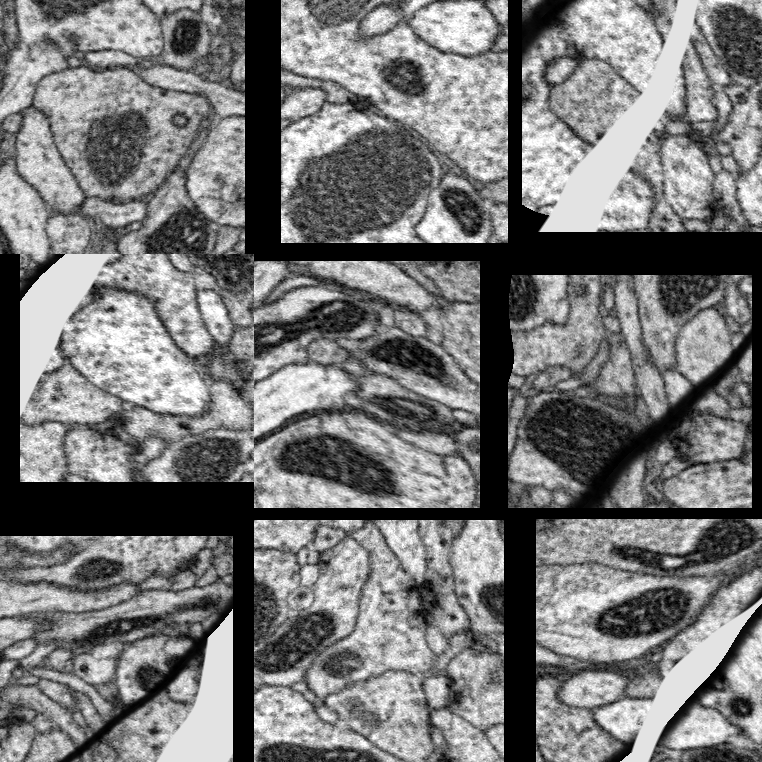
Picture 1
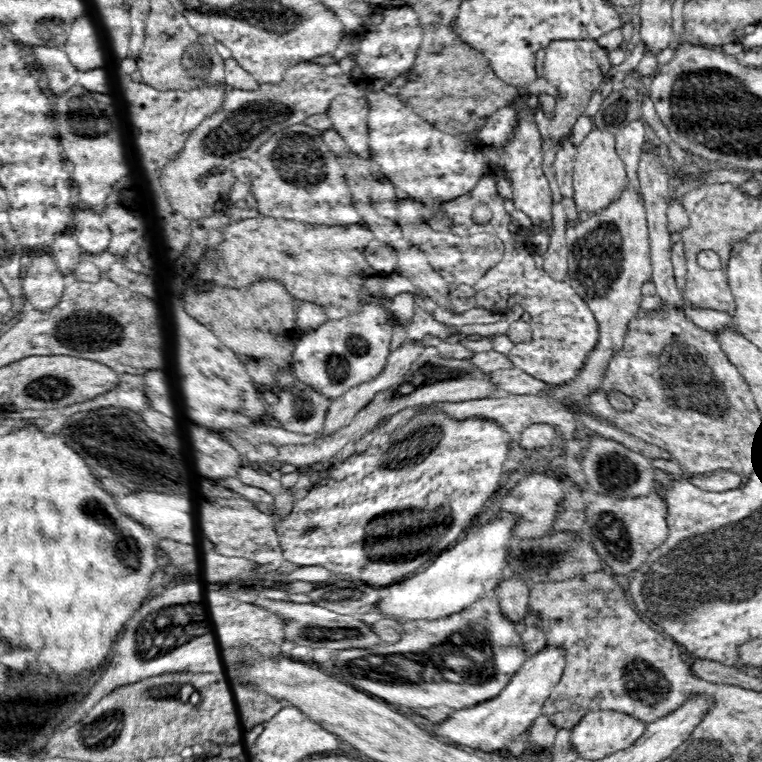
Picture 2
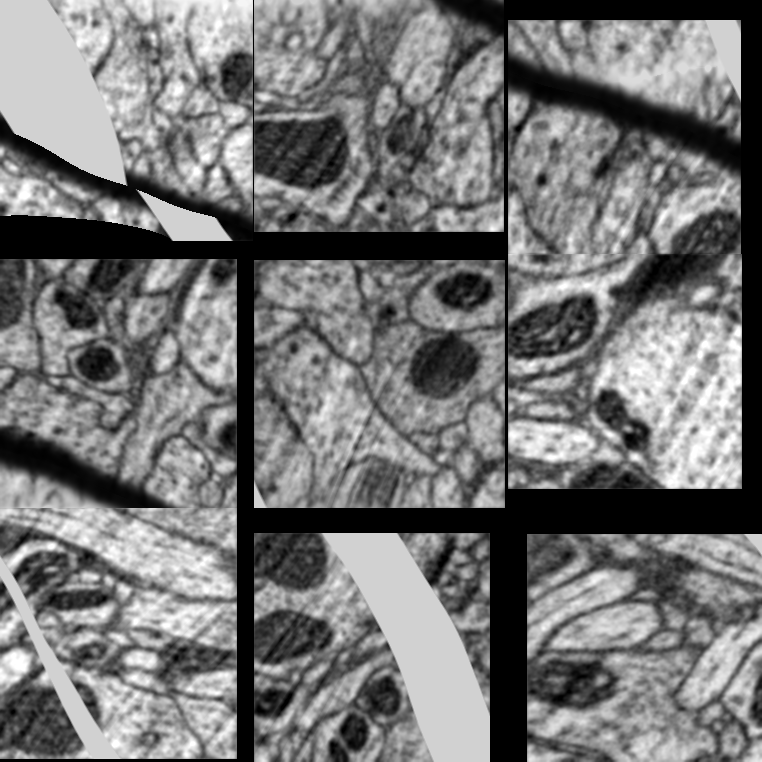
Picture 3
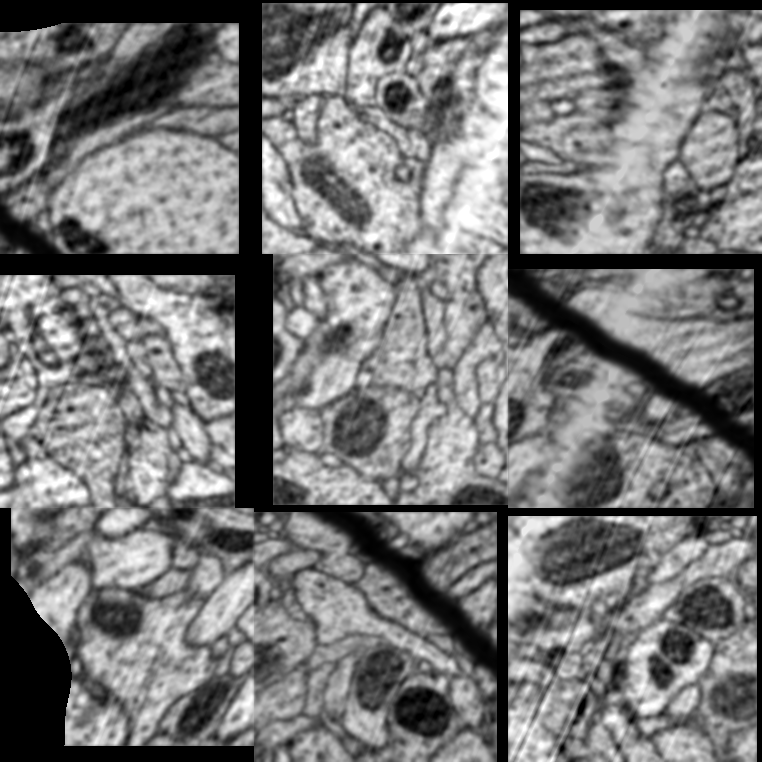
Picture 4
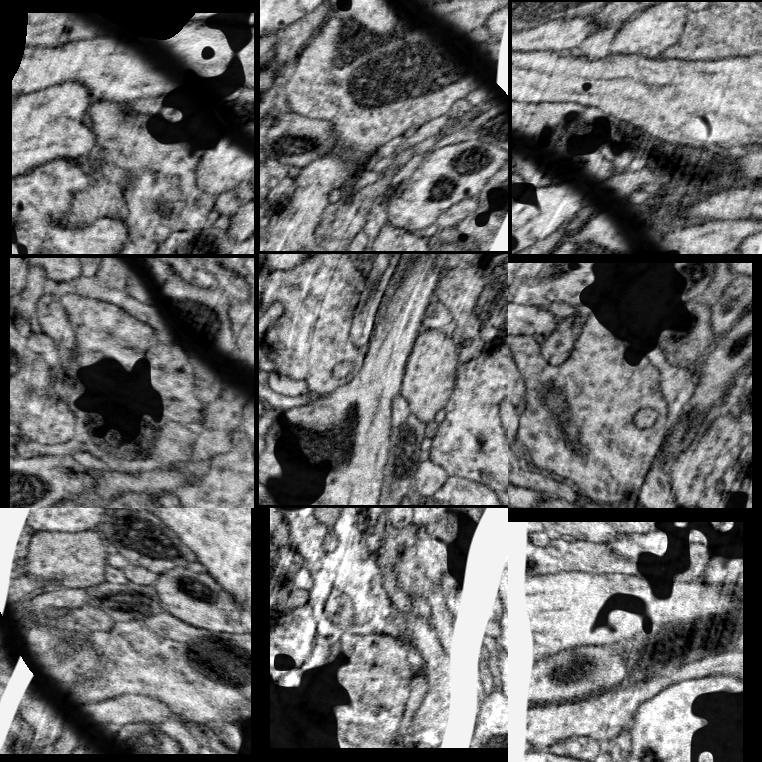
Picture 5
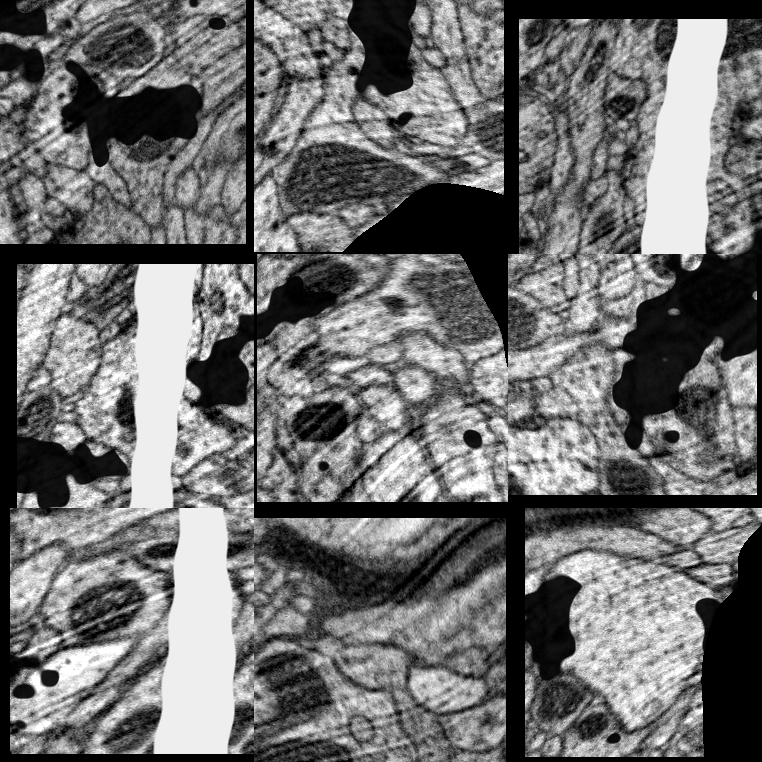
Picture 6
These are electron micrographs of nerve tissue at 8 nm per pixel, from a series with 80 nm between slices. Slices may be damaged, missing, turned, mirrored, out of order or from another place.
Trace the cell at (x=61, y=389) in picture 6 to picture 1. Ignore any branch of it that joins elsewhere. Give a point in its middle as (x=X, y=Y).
(x=705, y=356)

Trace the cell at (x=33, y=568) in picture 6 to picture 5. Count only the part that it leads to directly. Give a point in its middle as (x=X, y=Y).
(x=227, y=162)

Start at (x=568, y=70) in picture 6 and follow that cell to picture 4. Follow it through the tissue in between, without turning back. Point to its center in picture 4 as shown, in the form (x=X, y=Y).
(x=441, y=58)

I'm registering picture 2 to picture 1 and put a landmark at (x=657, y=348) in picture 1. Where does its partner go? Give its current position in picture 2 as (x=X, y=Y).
(x=637, y=190)

